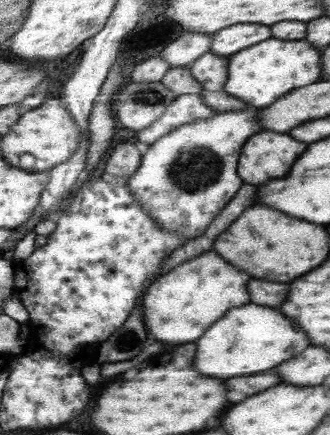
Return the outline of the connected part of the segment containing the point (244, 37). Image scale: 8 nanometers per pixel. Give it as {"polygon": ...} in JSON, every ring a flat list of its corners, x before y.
{"polygon":[[234,24,214,34,214,54,230,56,238,50,244,50,252,44,264,42,270,38,270,28,260,24]]}

